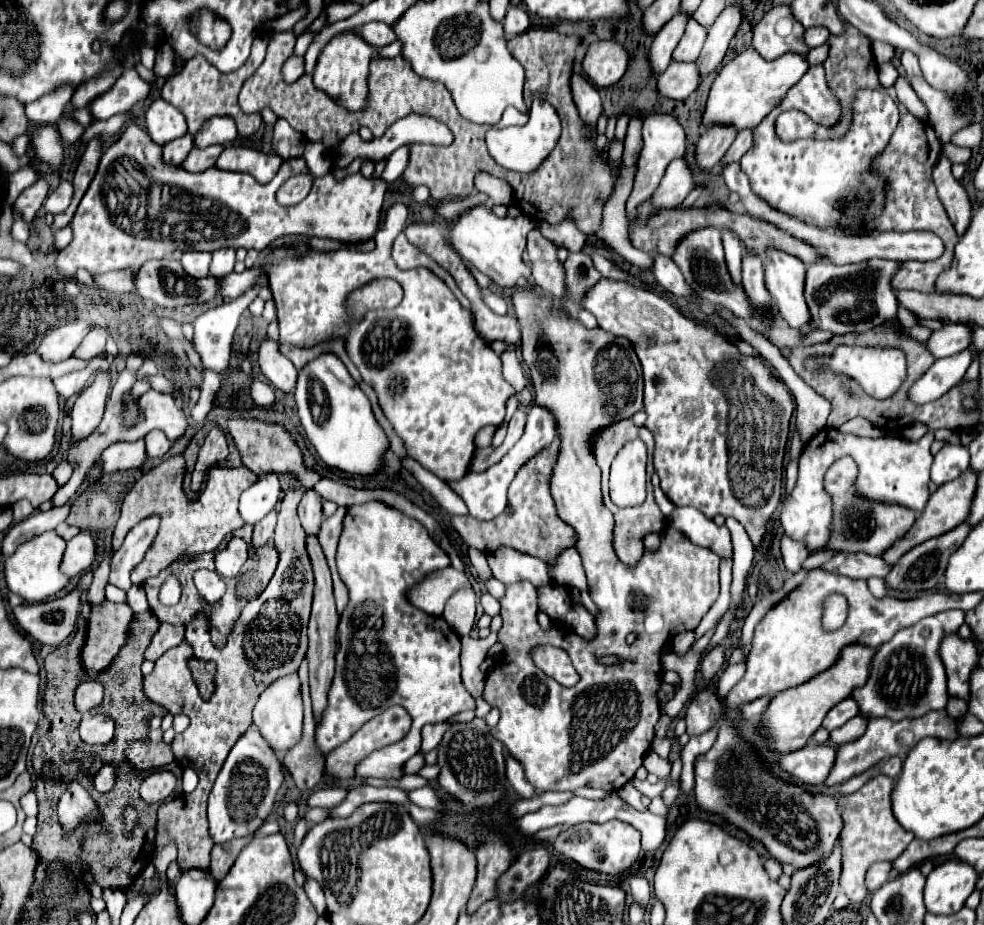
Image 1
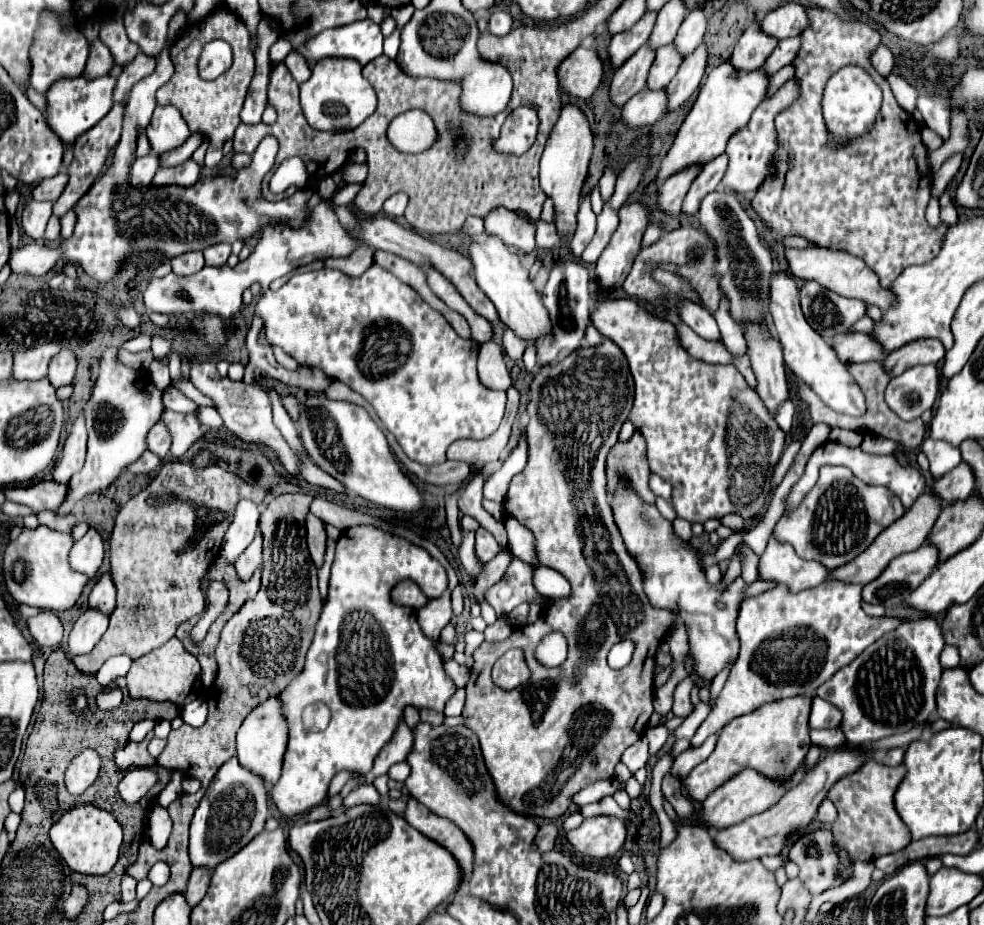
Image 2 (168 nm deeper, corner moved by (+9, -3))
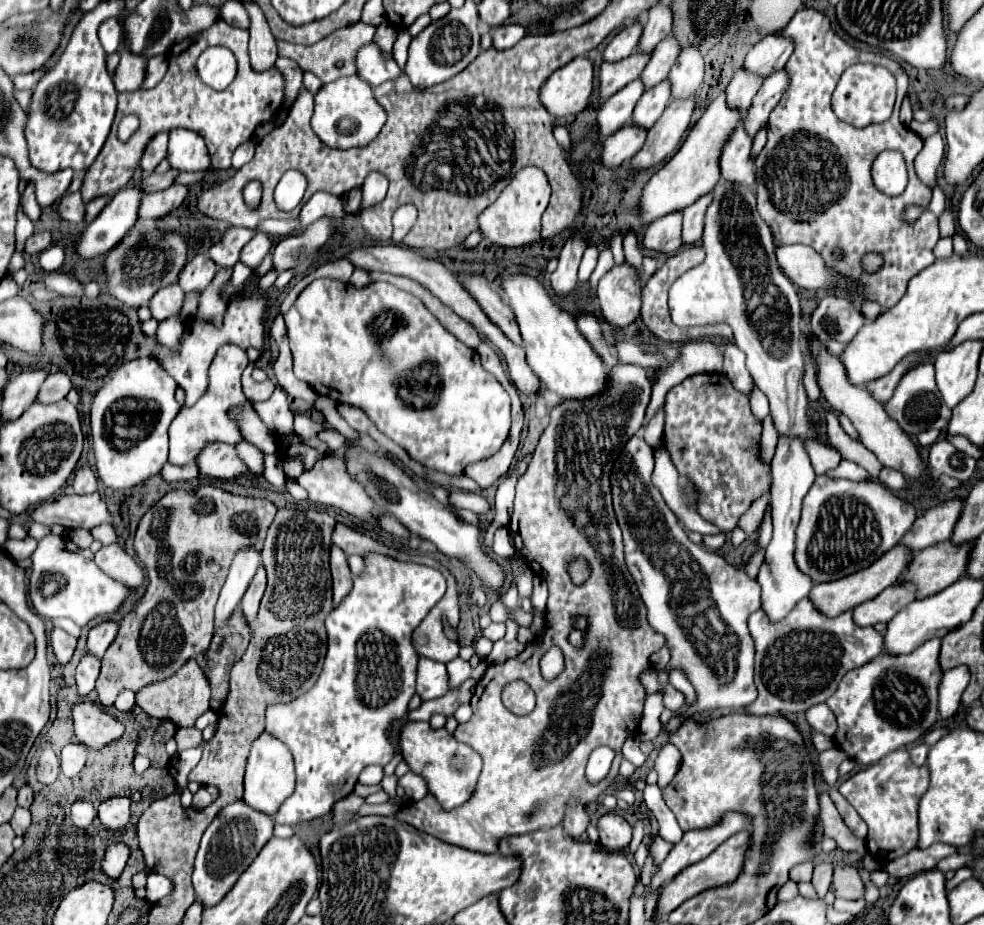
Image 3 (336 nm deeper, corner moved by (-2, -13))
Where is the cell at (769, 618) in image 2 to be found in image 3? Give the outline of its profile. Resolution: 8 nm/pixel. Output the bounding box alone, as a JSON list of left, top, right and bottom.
[746,598,884,714]

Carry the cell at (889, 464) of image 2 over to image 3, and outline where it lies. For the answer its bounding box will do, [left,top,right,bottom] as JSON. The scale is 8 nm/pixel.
[828,460,870,480]

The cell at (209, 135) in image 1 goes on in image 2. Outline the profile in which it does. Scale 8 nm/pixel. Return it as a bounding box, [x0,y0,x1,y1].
[159,132,203,166]

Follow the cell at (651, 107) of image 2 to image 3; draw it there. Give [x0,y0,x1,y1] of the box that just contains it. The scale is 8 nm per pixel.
[600,126,646,168]

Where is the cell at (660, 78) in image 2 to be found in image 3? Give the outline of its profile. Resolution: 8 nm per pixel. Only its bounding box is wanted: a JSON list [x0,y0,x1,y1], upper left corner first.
[632,80,670,130]

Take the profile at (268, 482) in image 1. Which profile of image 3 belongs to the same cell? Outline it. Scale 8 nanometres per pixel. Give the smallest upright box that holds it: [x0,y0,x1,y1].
[214,546,260,628]

